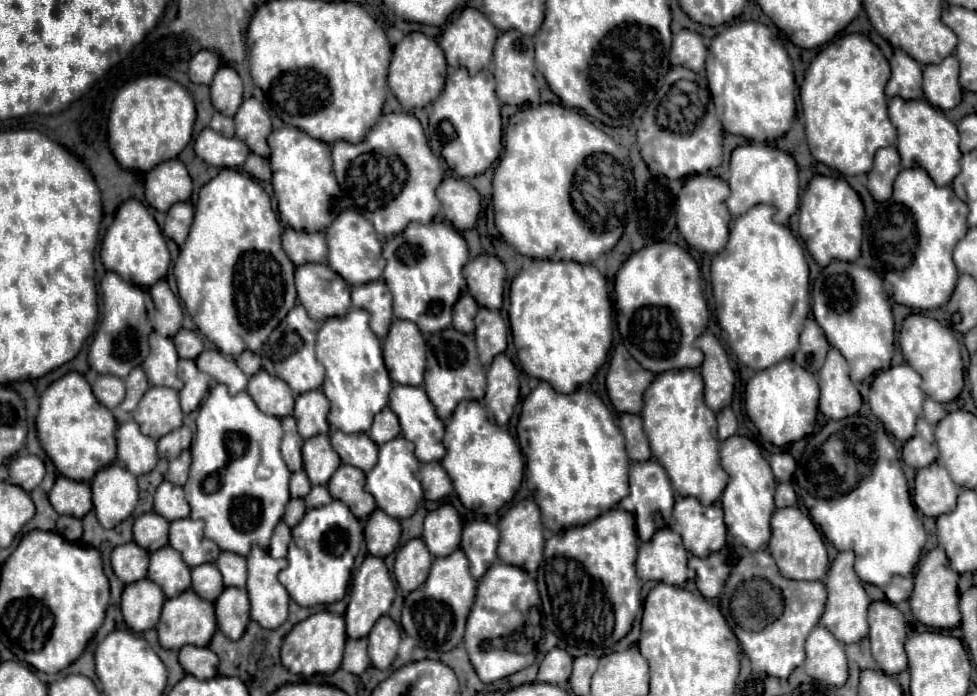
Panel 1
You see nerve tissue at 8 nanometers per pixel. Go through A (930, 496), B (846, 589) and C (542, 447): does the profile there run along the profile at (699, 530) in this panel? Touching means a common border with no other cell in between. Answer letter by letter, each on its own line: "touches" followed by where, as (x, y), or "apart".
A: apart
B: apart
C: apart

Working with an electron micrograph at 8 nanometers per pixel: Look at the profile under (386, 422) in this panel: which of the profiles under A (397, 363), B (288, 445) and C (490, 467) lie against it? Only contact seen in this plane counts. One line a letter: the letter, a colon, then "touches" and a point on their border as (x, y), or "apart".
A: apart
B: apart
C: apart

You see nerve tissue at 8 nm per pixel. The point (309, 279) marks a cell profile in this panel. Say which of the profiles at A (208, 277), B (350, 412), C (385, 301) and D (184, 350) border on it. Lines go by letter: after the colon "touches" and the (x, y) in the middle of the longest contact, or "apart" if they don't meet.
A: touches (295, 285)
B: touches (336, 316)
C: touches (350, 297)
D: apart

